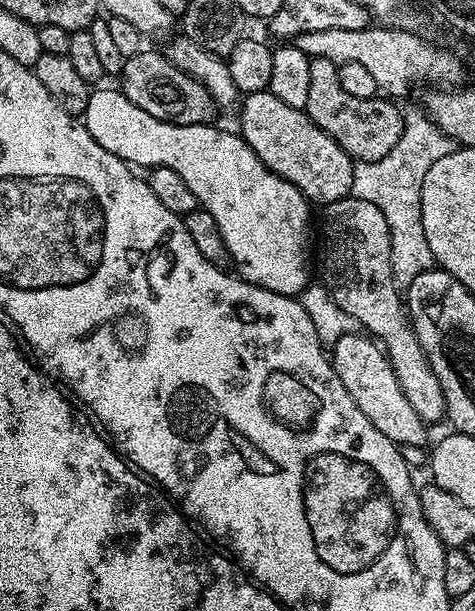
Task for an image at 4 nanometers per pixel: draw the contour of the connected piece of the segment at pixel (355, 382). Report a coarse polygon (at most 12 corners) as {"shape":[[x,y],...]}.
{"shape":[[345,333],[329,352],[341,386],[373,426],[426,445],[386,352]]}

